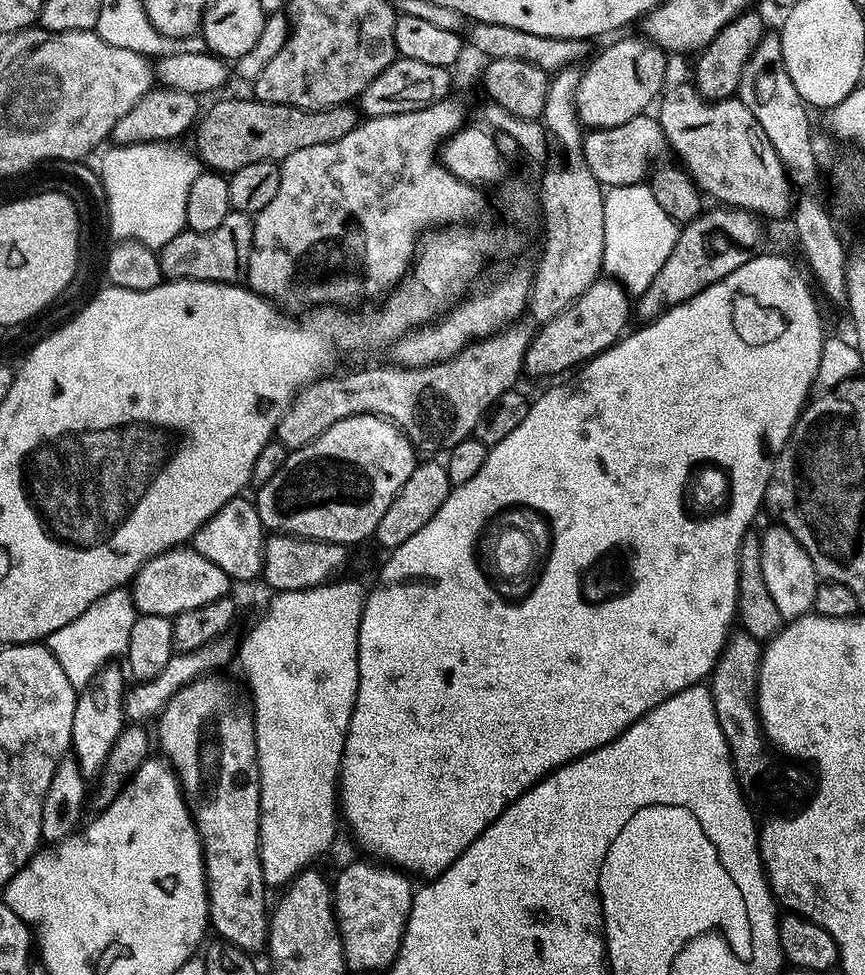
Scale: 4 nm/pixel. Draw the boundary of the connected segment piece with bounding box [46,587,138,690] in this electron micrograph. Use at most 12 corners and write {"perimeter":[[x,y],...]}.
{"perimeter":[[115,588],[46,638],[72,686],[127,653],[137,615]]}

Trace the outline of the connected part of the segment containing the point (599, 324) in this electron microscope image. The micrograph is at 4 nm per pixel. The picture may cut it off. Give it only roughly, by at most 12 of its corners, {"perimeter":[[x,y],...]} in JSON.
{"perimeter":[[598,278],[535,329],[524,372],[560,378],[629,327],[620,281]]}

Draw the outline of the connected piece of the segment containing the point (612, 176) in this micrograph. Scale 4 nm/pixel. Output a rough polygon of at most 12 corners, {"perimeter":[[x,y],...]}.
{"perimeter":[[652,114],[583,138],[605,189],[641,183],[669,151]]}

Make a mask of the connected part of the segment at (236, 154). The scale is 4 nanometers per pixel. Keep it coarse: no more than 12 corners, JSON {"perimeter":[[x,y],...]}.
{"perimeter":[[220,100],[194,128],[221,174],[283,162],[358,127],[351,103],[310,110]]}

